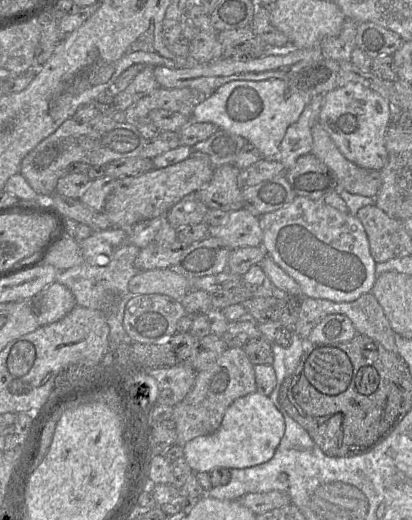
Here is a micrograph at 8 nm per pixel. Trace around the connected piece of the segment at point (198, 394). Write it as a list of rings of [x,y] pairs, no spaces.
[[[228,348],[204,370],[197,371],[194,385],[187,396],[174,406],[171,420],[175,423],[175,444],[184,446],[188,441],[215,432],[228,407],[238,398],[257,392],[254,365],[243,348]]]

